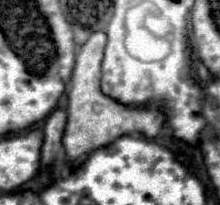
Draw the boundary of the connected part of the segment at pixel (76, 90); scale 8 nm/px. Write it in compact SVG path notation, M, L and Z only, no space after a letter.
M98 31L98 33L90 35L90 39L80 47L80 51L76 55L76 65L72 71L72 81L70 81L68 97L66 97L68 99L68 107L66 107L68 121L66 121L66 129L64 129L64 137L62 137L66 161L70 165L78 163L90 151L106 147L124 135L144 137L144 139L152 141L164 125L164 115L160 111L150 111L144 107L122 107L120 103L114 103L114 99L102 95L100 63L102 63L104 47L106 47L106 35L102 31Z

